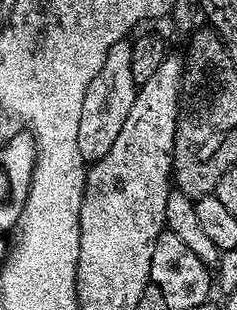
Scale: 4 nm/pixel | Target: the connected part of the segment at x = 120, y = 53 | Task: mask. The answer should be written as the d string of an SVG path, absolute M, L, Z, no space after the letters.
M115 43L107 51L105 65L101 65L97 77L89 81L85 89L85 101L81 101L81 121L77 121L77 149L83 160L94 161L109 153L113 141L117 141L117 133L121 133L121 125L125 125L125 117L129 117L129 105L133 105L136 90L131 43Z

